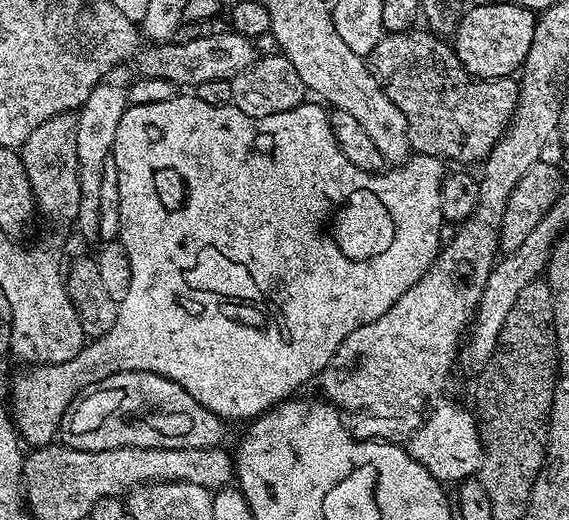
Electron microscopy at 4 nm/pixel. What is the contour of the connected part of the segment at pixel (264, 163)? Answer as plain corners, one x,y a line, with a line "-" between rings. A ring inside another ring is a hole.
175,93
170,99
160,101
156,104
127,106
126,112
120,117
120,125
116,125
116,141
112,148
112,165
118,170
116,180
116,188
118,187
118,203
116,203
116,210
120,228
118,230
117,242
121,243
124,253
128,257
128,265
130,266
128,289
120,297
116,325
112,325
110,332
106,335
101,335
99,339
93,340
93,342
89,344
91,347
83,346
76,357
72,357
63,363
53,364
50,379
46,379
46,390
34,391
29,398
24,398
20,401
20,405
16,408
16,427
25,442
27,439
28,442
34,443
30,445
49,444
51,439
49,433
46,431
52,430
53,427
57,425
58,418
63,418
63,416
66,415
66,410
70,402
76,399
78,394
85,388
93,387
96,383
109,380
111,378
109,375
114,375
117,371
119,371
119,373
128,371
151,371
157,375
162,375
165,379
170,379
173,383
181,385
197,403
204,405
213,415
219,417
227,417
226,415
250,415
249,417
257,417
269,411
271,407
291,398
291,396
297,392
294,390
296,390
301,383
308,382
313,375
315,378
315,376
328,366
330,358
334,356
336,349
344,341
344,337
348,337
348,333
360,329
360,325
376,321
376,317
384,317
384,313
388,313
388,309
392,309
392,305
396,305
396,301
400,301
400,297
404,297
404,293
408,293
408,289
412,289
412,285
416,285
416,281
420,281
420,277
424,277
426,270
434,264
434,260
437,259
440,254
438,242
442,239
442,225
444,226
444,218
442,216
442,183
444,171
441,171
438,167
434,167
434,163
430,159
416,160
417,158
414,157
408,159
401,169
390,169
385,173
371,173
369,171
356,169
356,165
352,165
352,161
348,161
348,157
344,157
344,153
332,133
332,125
330,124
330,115
328,114
327,108
319,105
317,102
314,103
303,101
296,107
278,109
273,113
262,113
266,115
260,116
259,119
253,119
252,116
245,115
240,108
236,107
237,105
219,107
210,105
205,101
200,101
194,93
188,93
188,95

